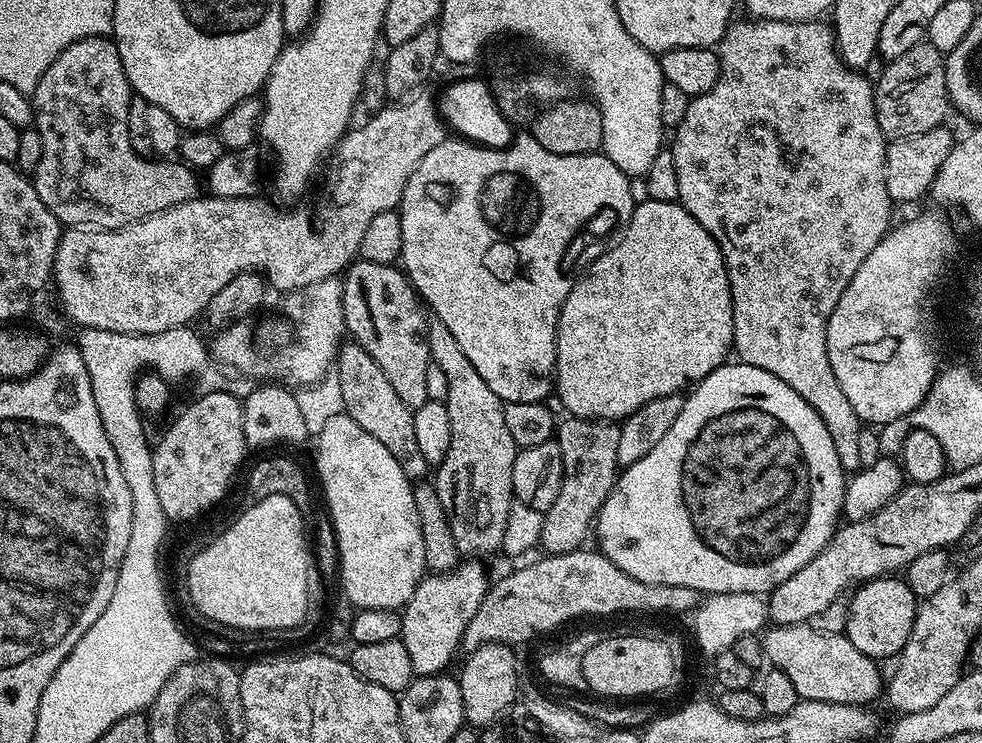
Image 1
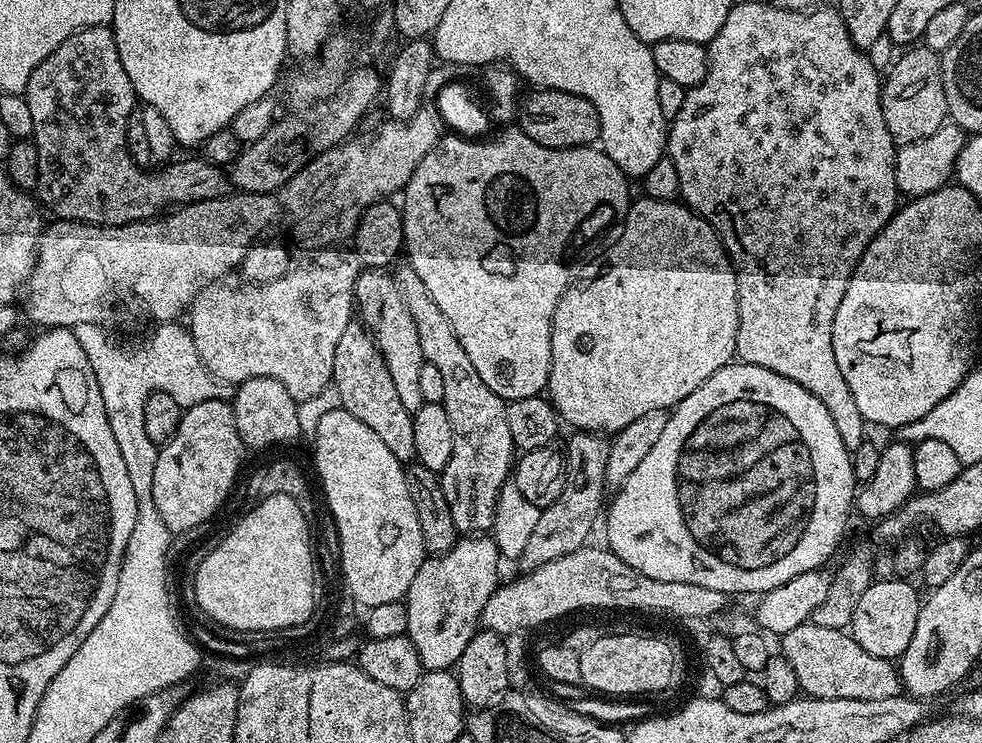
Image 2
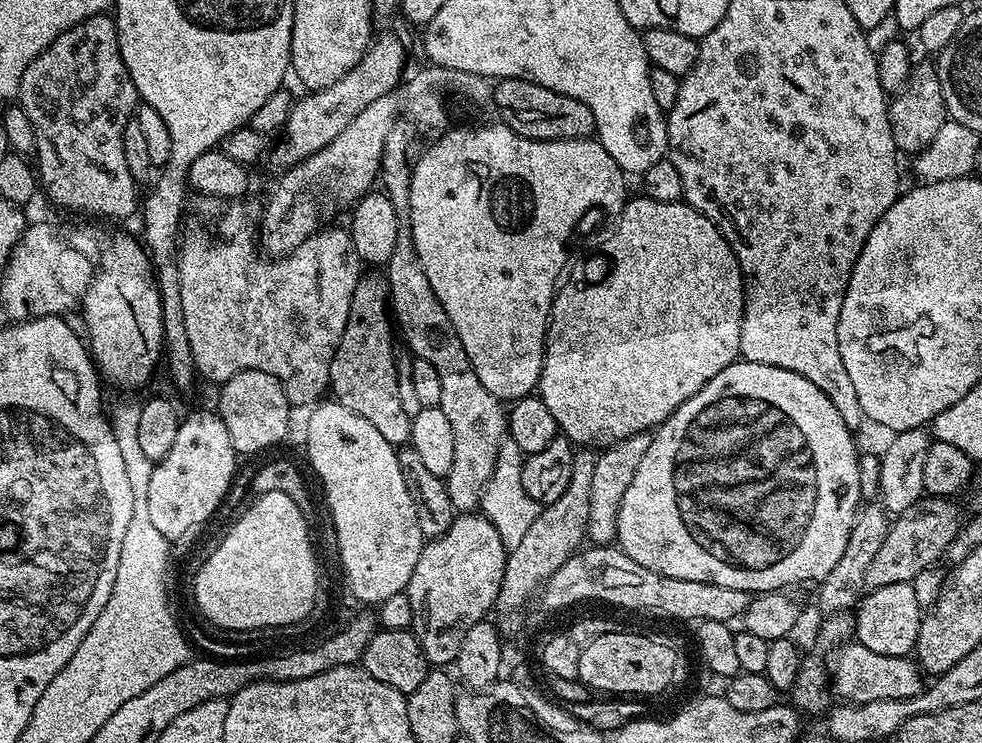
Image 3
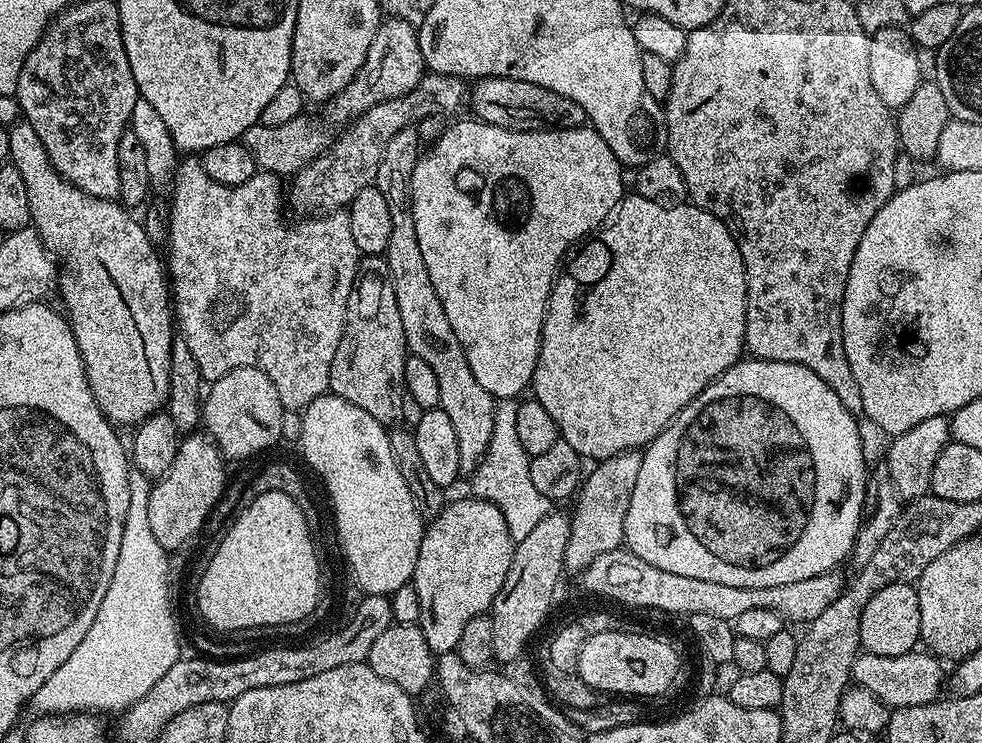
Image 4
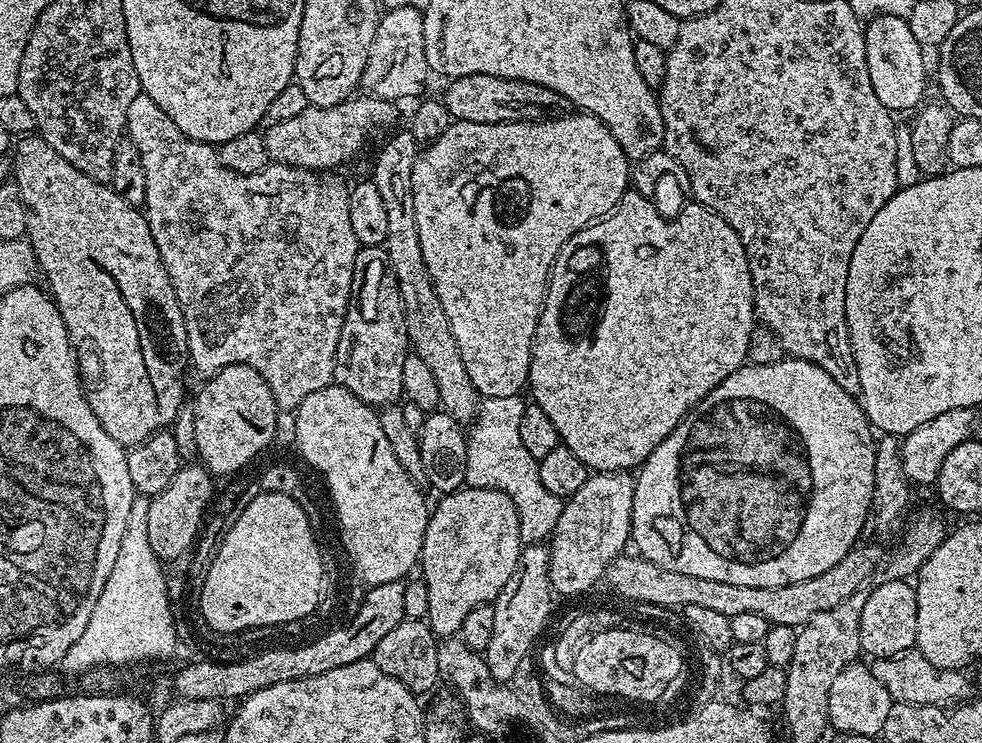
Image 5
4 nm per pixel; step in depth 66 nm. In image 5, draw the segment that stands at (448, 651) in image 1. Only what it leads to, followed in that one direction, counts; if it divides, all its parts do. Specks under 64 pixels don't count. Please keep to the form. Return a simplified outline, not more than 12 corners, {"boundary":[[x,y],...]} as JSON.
{"boundary":[[469,488],[428,513],[419,571],[438,638],[518,566],[518,510]]}

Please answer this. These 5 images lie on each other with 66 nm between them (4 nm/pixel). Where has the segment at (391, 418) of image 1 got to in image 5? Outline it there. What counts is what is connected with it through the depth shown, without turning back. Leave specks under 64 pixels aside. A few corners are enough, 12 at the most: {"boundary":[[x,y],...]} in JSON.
{"boundary":[[383,246],[361,247],[333,381],[403,397],[406,314]]}

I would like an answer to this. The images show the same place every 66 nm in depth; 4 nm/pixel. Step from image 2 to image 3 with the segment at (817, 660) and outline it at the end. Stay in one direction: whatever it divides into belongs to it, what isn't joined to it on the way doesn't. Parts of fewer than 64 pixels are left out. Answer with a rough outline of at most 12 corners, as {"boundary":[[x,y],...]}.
{"boundary":[[859,642],[837,652],[830,684],[841,701],[914,698],[926,686],[908,656]]}

